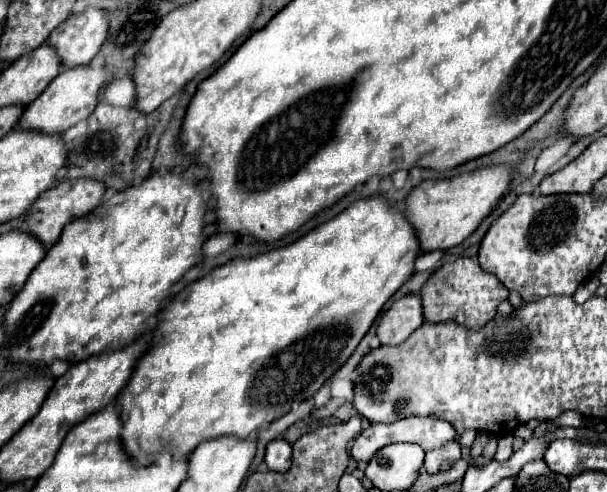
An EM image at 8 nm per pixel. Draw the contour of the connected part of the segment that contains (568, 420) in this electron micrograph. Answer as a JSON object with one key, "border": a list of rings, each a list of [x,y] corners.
{"border":[[[564,411],[558,421],[560,427],[582,427],[584,425],[584,417],[578,411]]]}

